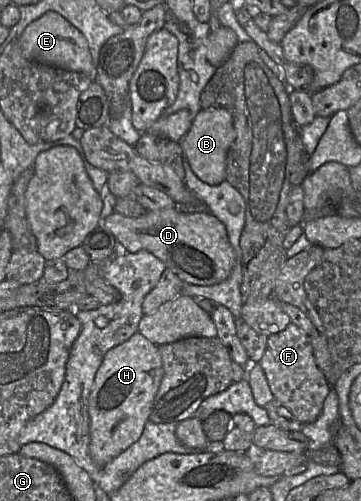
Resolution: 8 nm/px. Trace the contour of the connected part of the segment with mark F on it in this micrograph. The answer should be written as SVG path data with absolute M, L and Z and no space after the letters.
M290 322L283 331L268 336L266 349L259 364L265 372L274 397L302 424L315 422L333 387L316 364L310 336Z

